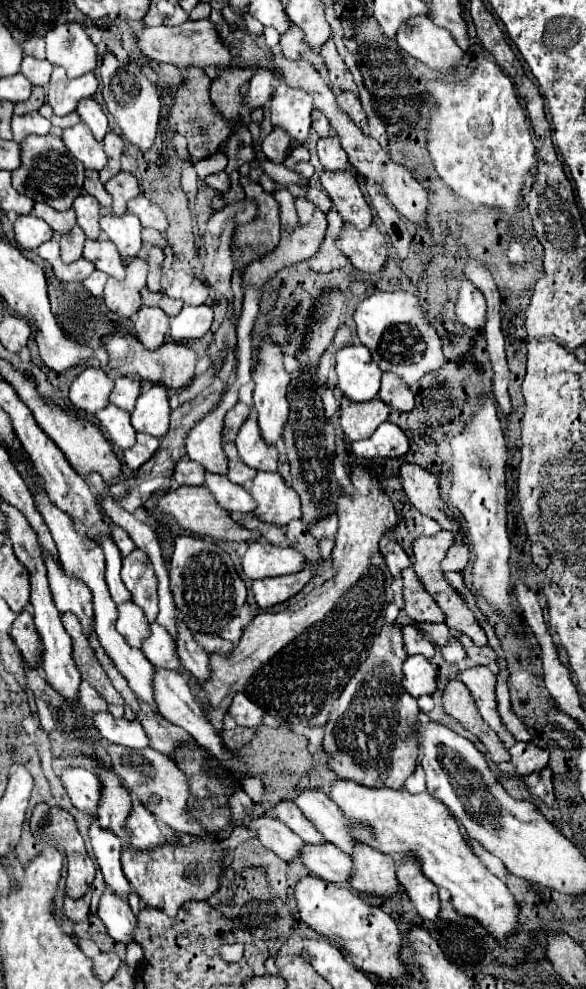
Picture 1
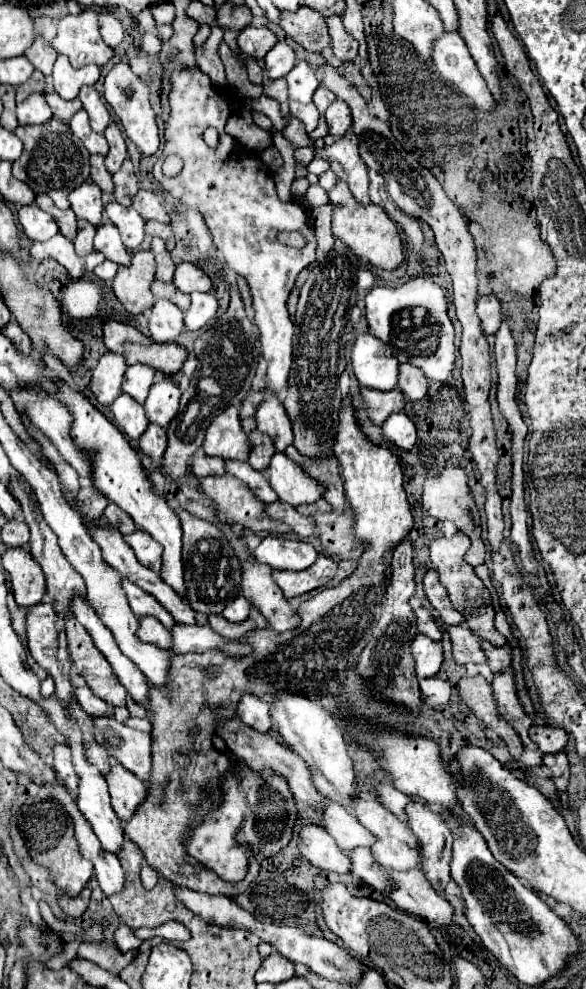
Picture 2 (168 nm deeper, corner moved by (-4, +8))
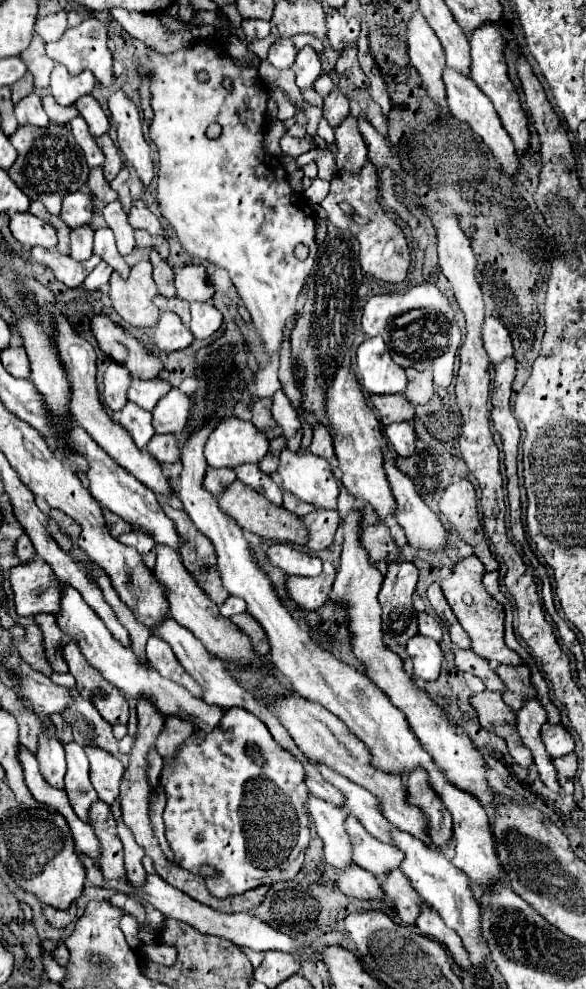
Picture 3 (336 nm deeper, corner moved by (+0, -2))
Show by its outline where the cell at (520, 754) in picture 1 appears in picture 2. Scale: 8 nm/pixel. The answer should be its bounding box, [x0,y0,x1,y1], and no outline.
[530,726,568,754]

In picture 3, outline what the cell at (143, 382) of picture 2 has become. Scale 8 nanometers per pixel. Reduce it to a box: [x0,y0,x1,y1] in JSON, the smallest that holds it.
[128,378,172,410]

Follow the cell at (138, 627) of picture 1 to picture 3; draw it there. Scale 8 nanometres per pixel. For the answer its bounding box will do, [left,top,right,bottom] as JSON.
[146,636,202,698]

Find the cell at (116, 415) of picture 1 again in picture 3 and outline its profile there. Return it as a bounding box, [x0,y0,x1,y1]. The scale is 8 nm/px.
[118,402,156,448]

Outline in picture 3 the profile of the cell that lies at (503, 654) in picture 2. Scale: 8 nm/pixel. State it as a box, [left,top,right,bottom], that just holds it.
[496,664,536,710]

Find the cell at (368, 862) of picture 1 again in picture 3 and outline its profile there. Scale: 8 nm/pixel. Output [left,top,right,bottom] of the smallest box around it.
[416,906,472,970]

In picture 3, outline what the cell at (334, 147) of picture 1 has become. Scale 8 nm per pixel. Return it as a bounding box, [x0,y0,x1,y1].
[324,90,350,128]

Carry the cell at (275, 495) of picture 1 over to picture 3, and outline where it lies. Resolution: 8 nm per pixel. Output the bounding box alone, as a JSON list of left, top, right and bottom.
[278,450,340,508]

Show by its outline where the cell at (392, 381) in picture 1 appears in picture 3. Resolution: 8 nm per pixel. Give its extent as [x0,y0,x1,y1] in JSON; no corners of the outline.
[404,370,434,406]

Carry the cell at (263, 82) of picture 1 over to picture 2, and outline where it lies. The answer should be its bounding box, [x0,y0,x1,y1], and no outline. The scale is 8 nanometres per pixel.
[264,42,294,80]

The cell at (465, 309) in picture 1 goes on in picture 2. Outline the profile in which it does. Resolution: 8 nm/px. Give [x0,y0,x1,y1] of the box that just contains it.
[476,294,502,334]

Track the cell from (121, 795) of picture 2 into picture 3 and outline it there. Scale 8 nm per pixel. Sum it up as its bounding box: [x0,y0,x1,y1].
[84,748,124,804]

